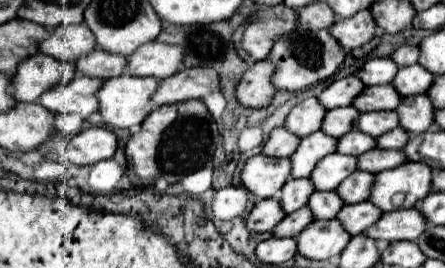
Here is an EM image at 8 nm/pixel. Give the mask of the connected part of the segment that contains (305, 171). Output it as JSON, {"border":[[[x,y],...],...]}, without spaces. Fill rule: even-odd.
{"border":[[[324,132],[304,136],[302,146],[298,146],[298,150],[290,156],[290,160],[294,162],[292,178],[308,178],[312,174],[314,166],[324,156],[336,152],[336,148],[338,148],[338,138],[328,136]]]}

